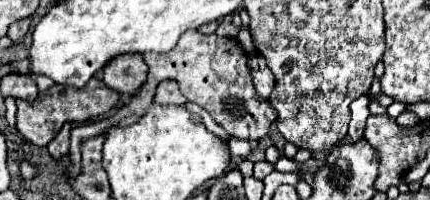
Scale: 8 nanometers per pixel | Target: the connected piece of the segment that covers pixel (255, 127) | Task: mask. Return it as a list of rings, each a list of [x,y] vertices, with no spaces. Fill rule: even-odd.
[[[191,29],[185,35],[181,35],[181,39],[177,41],[177,45],[171,51],[159,53],[159,55],[147,53],[143,57],[149,67],[149,75],[147,75],[147,81],[143,83],[143,87],[135,95],[131,95],[131,101],[125,107],[119,107],[113,117],[83,123],[71,131],[69,153],[71,153],[71,163],[75,163],[75,167],[73,167],[73,171],[67,173],[69,179],[73,179],[79,173],[79,161],[81,161],[79,143],[81,143],[81,139],[87,139],[93,135],[105,135],[105,131],[111,125],[127,127],[127,125],[135,123],[145,113],[145,109],[151,105],[155,87],[165,79],[177,81],[179,89],[187,97],[187,101],[201,105],[215,119],[215,123],[221,125],[231,137],[259,141],[261,137],[265,137],[269,133],[271,123],[277,119],[271,103],[257,95],[253,81],[251,81],[251,69],[247,65],[247,53],[243,51],[243,47],[237,39],[227,39],[227,37],[217,37],[217,35],[201,35],[195,29]]]

